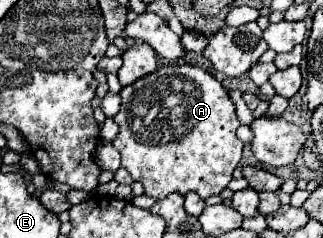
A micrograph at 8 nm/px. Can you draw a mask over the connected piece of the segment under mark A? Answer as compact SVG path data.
M191 64L159 66L155 72L125 86L119 96L121 110L113 118L119 126L119 134L113 138L113 146L121 154L121 166L133 176L133 180L143 184L147 196L163 200L171 192L197 192L201 198L207 198L227 188L233 170L241 160L243 142L235 136L241 122L227 90L215 76Z

